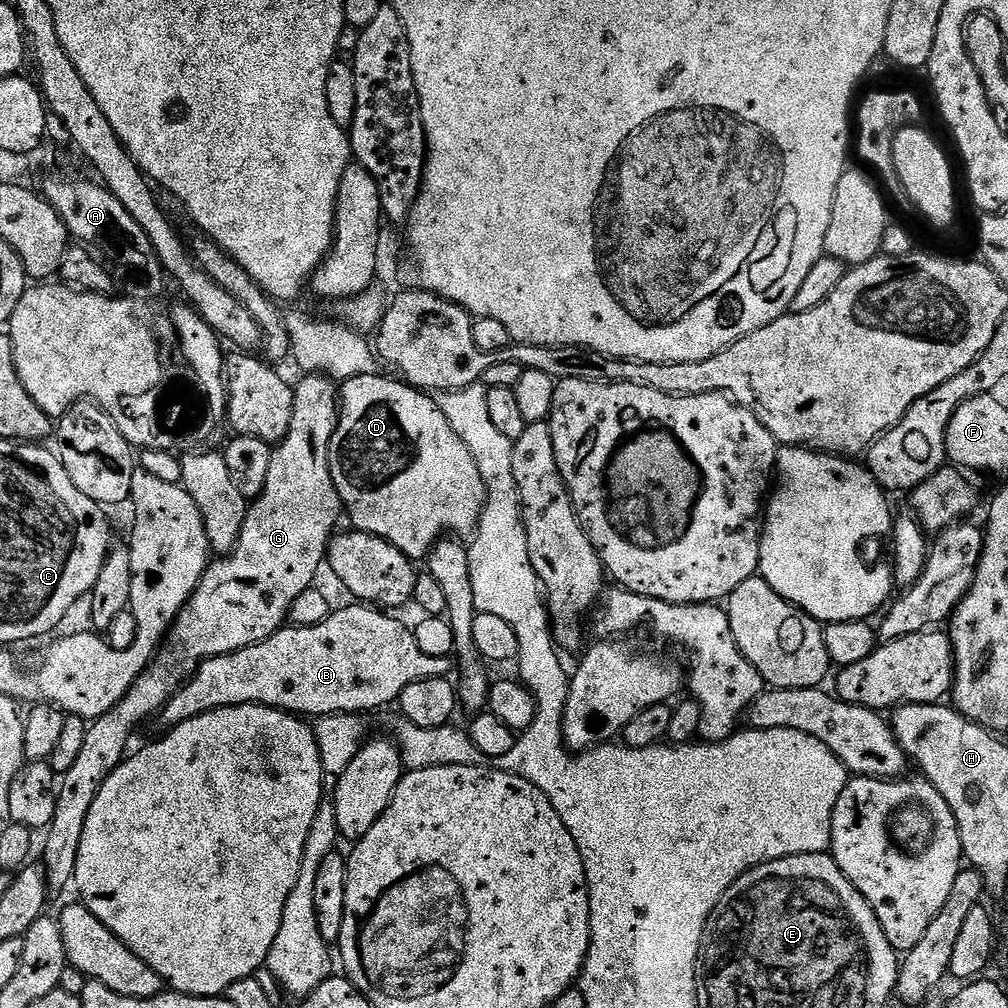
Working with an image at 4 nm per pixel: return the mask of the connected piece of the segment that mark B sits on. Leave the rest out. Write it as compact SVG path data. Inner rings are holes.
M352 602L349 608L337 607L331 614L322 621L318 626L313 628L298 628L295 626L285 626L280 631L275 632L270 638L266 638L262 642L252 644L248 648L243 648L237 652L230 654L222 654L221 656L211 656L209 660L205 660L187 680L184 685L178 688L175 694L164 703L164 707L158 713L158 720L165 724L165 729L171 730L179 726L182 722L198 718L207 712L213 712L219 708L237 708L243 704L264 704L267 708L282 708L286 712L293 713L301 718L319 718L321 716L336 716L340 712L349 714L369 714L375 708L380 708L383 704L395 705L400 699L402 690L406 690L406 686L410 686L419 680L429 680L430 678L438 678L439 676L447 677L449 657L434 658L430 654L425 654L418 647L415 631L411 627L408 628L400 620L395 620L395 615L385 614L379 607L369 606L363 602Z

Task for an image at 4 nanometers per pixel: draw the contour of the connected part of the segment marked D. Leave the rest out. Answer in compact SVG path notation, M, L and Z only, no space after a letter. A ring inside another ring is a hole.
M381 374L350 378L342 384L338 392L340 420L330 442L330 474L355 531L382 538L402 550L409 560L420 562L449 534L475 533L484 513L486 493L470 450L454 434L435 399L403 379L395 379Z

